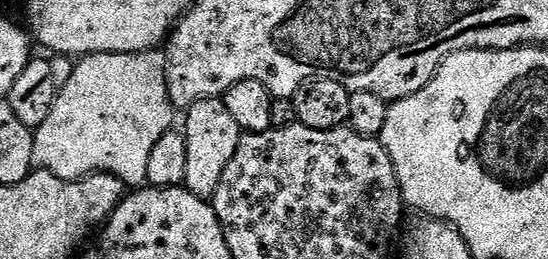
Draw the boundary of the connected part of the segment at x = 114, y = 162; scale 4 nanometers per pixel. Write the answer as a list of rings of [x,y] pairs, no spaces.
[[[156,49],[134,54],[86,54],[78,62],[81,63],[58,89],[51,116],[33,132],[36,165],[60,178],[84,180],[100,173],[113,174],[126,187],[144,187],[149,176],[151,152],[174,125],[175,107],[169,101],[164,53]]]

